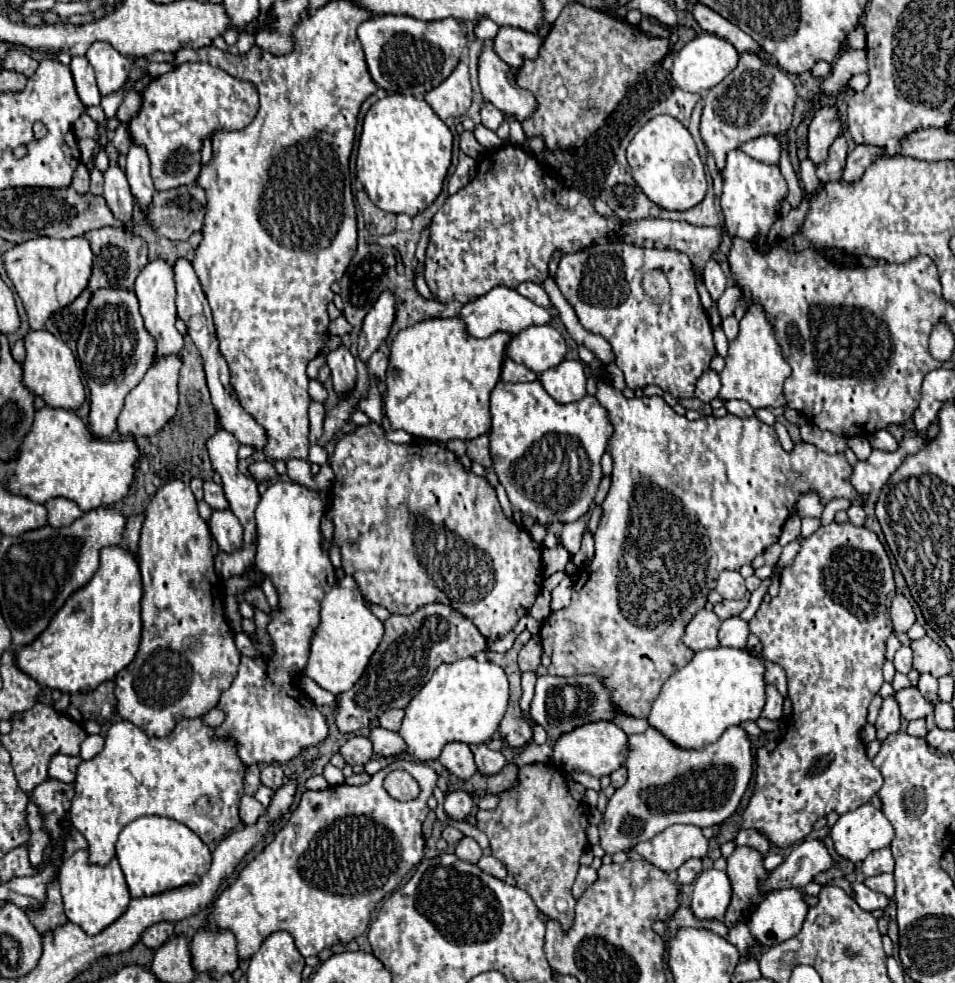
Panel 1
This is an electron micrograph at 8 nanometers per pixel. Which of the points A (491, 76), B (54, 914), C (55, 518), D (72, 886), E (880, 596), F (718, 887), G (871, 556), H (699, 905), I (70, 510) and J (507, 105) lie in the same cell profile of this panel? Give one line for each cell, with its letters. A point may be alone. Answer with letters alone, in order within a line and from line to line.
A J
B
C I
D
E G
F H

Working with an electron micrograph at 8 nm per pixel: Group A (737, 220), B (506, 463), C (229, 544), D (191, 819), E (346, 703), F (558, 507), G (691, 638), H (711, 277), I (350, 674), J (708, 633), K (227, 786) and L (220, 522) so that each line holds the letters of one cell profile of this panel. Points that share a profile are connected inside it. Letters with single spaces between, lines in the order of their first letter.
A
B F
C L
D K
E
G J
H
I

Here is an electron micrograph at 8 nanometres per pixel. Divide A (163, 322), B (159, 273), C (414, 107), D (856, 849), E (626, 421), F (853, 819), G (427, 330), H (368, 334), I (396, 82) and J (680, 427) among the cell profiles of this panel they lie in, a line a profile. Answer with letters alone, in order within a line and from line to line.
A B
C
D F
E J
G
H
I

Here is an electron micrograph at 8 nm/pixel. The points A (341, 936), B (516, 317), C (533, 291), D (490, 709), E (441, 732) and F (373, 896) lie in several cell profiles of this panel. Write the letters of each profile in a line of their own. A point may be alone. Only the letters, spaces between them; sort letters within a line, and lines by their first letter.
A F
B
C
D E

